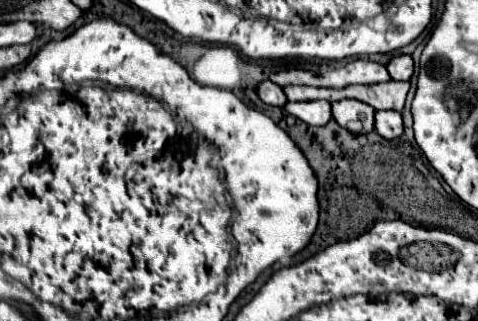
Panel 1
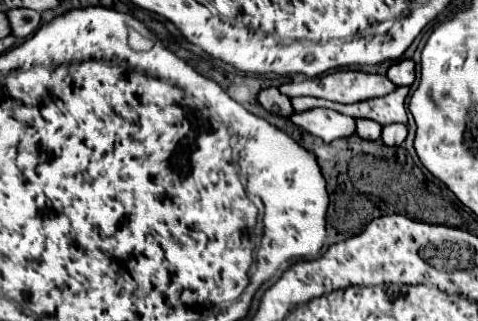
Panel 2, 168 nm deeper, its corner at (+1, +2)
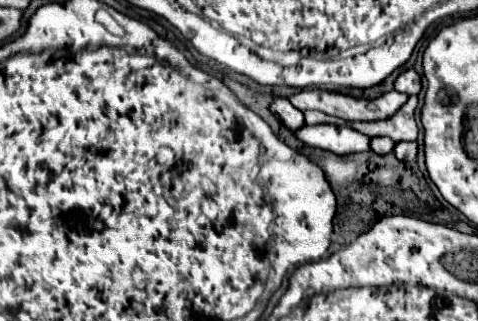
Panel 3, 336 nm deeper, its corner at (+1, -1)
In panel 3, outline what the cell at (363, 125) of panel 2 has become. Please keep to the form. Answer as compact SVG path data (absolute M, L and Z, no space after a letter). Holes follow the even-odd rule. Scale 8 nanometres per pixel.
M371 139L371 149L377 155L387 155L393 151L393 147L395 147L395 143L391 143L391 139Z

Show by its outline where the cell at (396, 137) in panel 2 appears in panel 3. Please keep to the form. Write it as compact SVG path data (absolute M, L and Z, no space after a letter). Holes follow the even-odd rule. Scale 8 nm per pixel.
M399 143L399 145L395 145L395 157L399 161L413 161L417 157L417 143Z

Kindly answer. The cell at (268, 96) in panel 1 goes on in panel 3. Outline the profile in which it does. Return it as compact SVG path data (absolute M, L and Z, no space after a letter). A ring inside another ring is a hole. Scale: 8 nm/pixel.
M275 99L271 103L271 111L273 115L291 131L297 131L305 125L305 119L303 119L303 113L299 109L295 109L289 99Z

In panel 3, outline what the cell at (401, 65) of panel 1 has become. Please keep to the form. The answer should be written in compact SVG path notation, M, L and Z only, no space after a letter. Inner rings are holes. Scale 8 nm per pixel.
M413 69L403 71L397 77L397 81L395 81L395 91L405 93L405 95L419 95L419 91L421 91L421 77Z

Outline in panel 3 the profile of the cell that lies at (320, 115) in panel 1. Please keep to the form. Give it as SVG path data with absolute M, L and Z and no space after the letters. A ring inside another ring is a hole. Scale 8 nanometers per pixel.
M305 125L295 131L297 139L309 147L331 151L339 157L351 153L369 151L369 137L351 129L351 127L335 127L335 125Z

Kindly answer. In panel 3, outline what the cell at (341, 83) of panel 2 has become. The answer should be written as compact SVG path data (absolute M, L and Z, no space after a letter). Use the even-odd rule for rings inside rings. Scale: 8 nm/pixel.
M305 89L289 97L289 101L299 109L315 109L323 111L327 115L341 117L345 121L381 121L389 119L407 103L407 95L391 91L375 101L367 99L353 99L351 95L335 93L335 91L323 91L323 89Z

